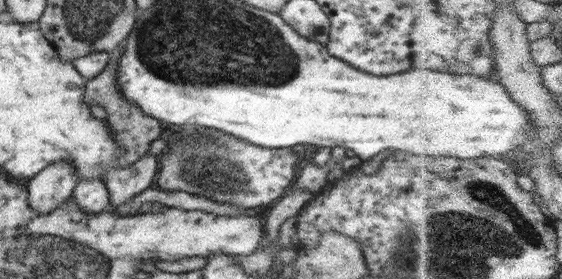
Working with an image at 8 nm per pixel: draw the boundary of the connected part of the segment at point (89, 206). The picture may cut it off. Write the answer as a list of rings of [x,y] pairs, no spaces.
[[[89,178],[77,182],[72,198],[81,209],[90,214],[112,208],[108,189],[103,181],[97,178]]]

